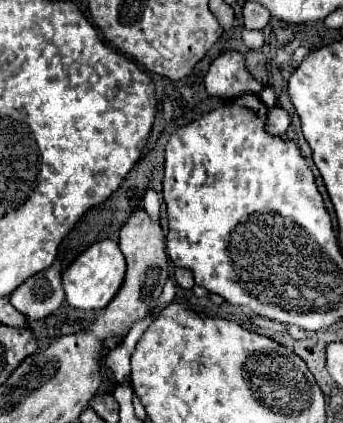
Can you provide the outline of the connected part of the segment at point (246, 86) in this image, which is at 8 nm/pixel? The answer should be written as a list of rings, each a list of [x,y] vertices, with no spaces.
[[[240,52],[220,54],[204,76],[206,92],[218,98],[238,98],[244,94],[260,96],[264,84],[260,84],[246,68],[245,57]]]

